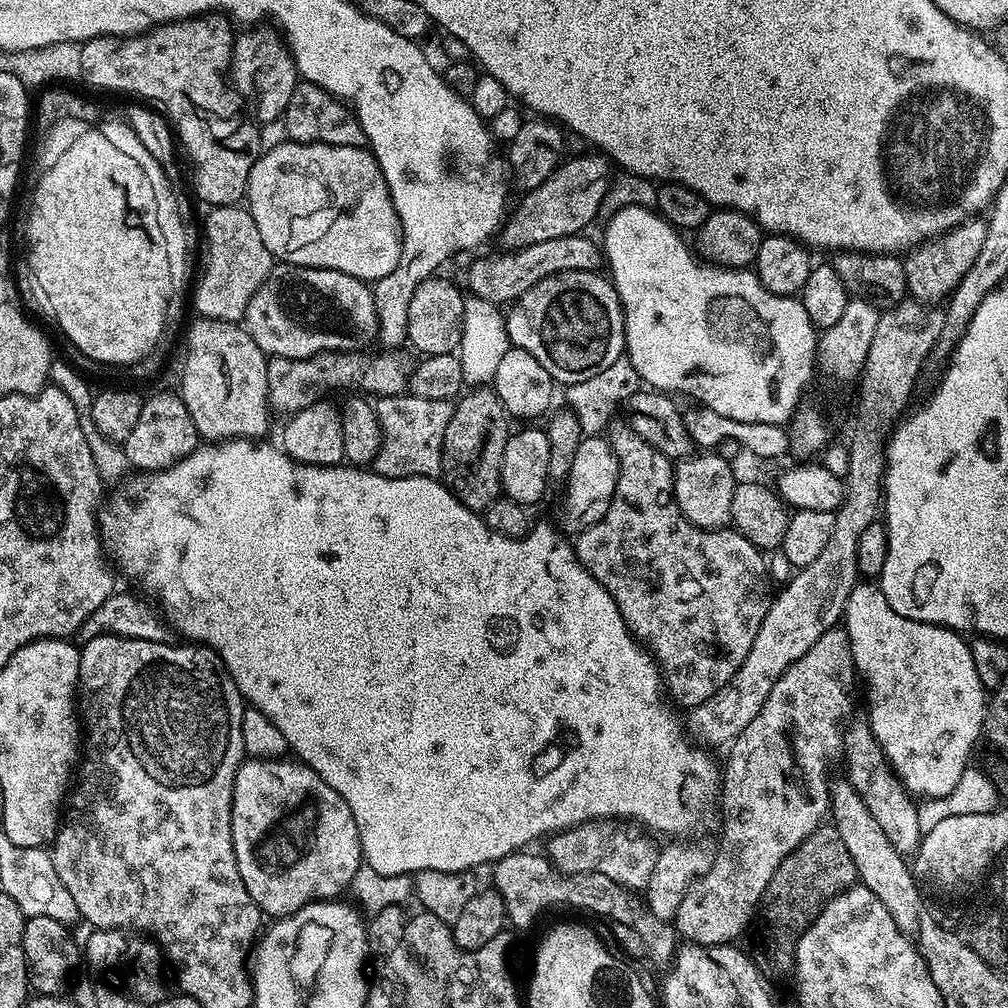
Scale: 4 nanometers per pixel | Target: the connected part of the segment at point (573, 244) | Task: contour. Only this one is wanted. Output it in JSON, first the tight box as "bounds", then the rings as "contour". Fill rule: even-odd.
{"bounds":[467,234,606,306],"contour":[[[577,234],[574,236],[563,236],[562,238],[550,238],[546,242],[531,244],[529,248],[512,250],[505,253],[506,256],[484,256],[476,260],[468,268],[467,291],[482,300],[489,300],[497,306],[508,306],[519,300],[522,294],[526,294],[538,282],[542,282],[551,276],[557,276],[563,272],[595,272],[605,267],[606,261],[599,243],[596,244],[588,237],[588,234]]]}

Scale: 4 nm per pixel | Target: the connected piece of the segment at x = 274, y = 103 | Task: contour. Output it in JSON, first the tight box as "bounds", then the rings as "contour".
{"bounds":[229,26,300,125],"contour":[[[268,26],[246,30],[246,33],[239,33],[235,37],[229,68],[233,89],[246,100],[248,97],[256,111],[255,119],[261,125],[268,124],[271,120],[279,121],[283,117],[286,106],[290,106],[290,97],[300,83],[295,57],[289,52],[285,41],[276,30],[275,33],[264,27]]]}

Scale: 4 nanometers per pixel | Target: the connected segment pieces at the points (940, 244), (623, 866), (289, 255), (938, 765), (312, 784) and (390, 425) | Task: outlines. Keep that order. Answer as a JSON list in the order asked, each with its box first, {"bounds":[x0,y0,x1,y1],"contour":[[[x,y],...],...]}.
[{"bounds":[903,218,987,305],"contour":[[[973,218],[959,224],[954,230],[926,240],[919,248],[913,248],[903,257],[904,269],[908,275],[908,291],[921,304],[939,305],[947,301],[956,291],[965,275],[982,254],[986,243],[987,223],[983,219]]]},{"bounds":[546,819,658,890],"contour":[[[615,819],[592,820],[580,824],[577,828],[569,828],[563,834],[556,834],[547,841],[546,855],[552,865],[569,876],[586,874],[606,874],[614,882],[618,882],[625,890],[632,888],[647,889],[652,872],[656,868],[658,848],[647,840],[647,835],[639,836],[636,832],[624,832],[623,823]]]},{"bounds":[246,142,404,282],"contour":[[[283,142],[276,144],[272,149],[265,151],[250,170],[248,190],[246,193],[246,207],[251,212],[254,222],[257,223],[258,232],[265,242],[266,250],[277,261],[286,264],[297,264],[307,268],[325,268],[326,270],[342,270],[342,274],[350,274],[354,278],[365,282],[375,282],[386,278],[397,266],[402,258],[402,246],[404,245],[404,231],[400,229],[400,215],[392,201],[392,194],[388,189],[388,183],[384,172],[378,166],[375,156],[364,146],[342,146],[341,144],[297,144],[295,142]]]},{"bounds":[842,582,988,800],"contour":[[[874,582],[857,583],[850,594],[850,598],[847,600],[847,606],[844,608],[842,618],[845,632],[848,633],[848,640],[851,642],[852,656],[855,658],[856,669],[863,677],[864,675],[866,676],[870,688],[868,694],[868,704],[870,706],[868,725],[873,734],[875,734],[876,740],[879,741],[884,755],[887,757],[889,767],[892,768],[903,782],[909,793],[915,797],[921,798],[920,796],[924,796],[926,800],[935,800],[951,794],[955,790],[955,786],[957,786],[962,774],[971,763],[970,756],[978,738],[981,739],[983,735],[986,722],[988,692],[982,686],[981,676],[978,674],[977,667],[974,665],[971,645],[961,633],[956,633],[943,625],[922,623],[920,620],[906,619],[904,615],[898,614],[890,606],[890,602],[888,602],[879,585]]]},{"bounds":[232,759,362,918],"contour":[[[245,759],[236,772],[232,791],[232,841],[234,842],[234,858],[238,862],[238,874],[242,874],[242,882],[246,882],[246,890],[250,890],[250,898],[254,898],[261,913],[268,915],[269,912],[272,918],[292,916],[298,910],[302,910],[302,906],[315,904],[317,900],[335,900],[343,897],[345,895],[343,892],[347,893],[351,889],[354,874],[358,874],[362,863],[360,835],[350,806],[346,806],[344,799],[313,768],[308,767],[299,759],[291,759]]]},{"bounds":[374,394,453,478],"contour":[[[401,394],[379,397],[374,407],[384,431],[384,441],[374,461],[375,472],[386,478],[439,477],[444,466],[444,439],[450,426],[453,401],[434,401],[413,394]]]}]

